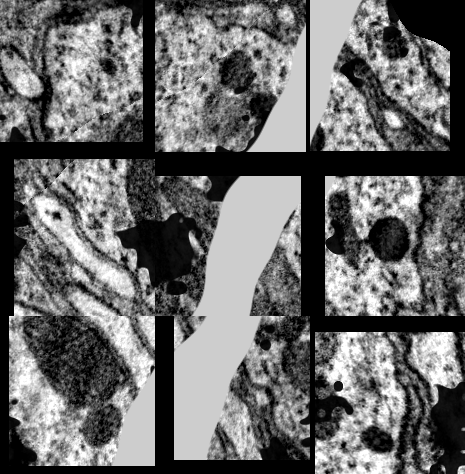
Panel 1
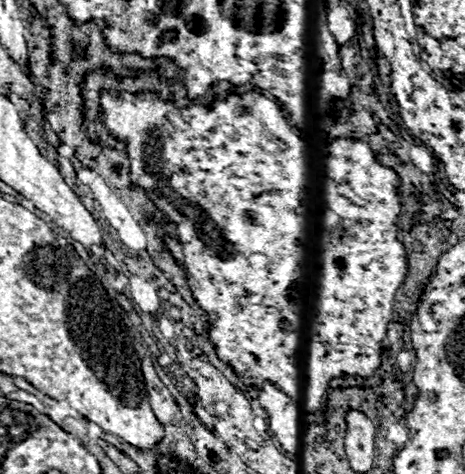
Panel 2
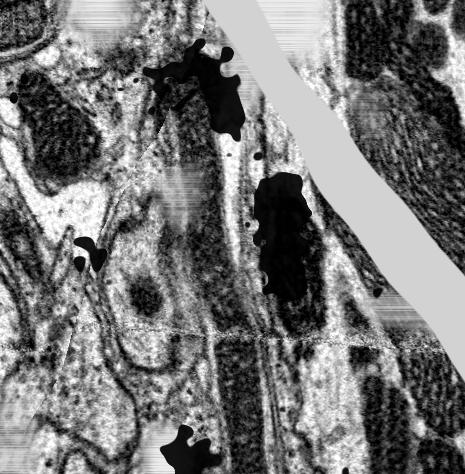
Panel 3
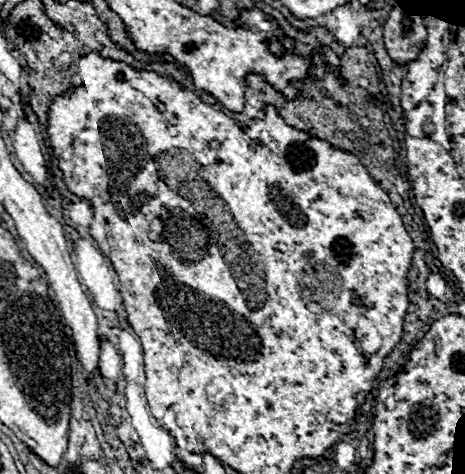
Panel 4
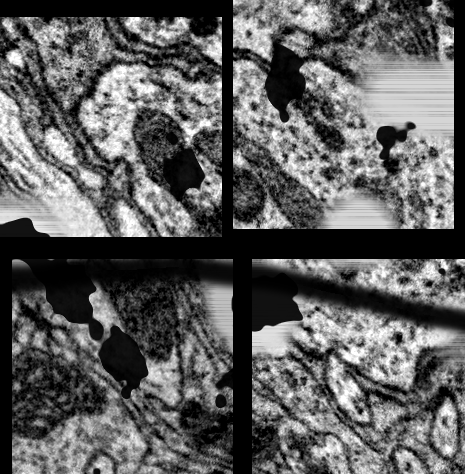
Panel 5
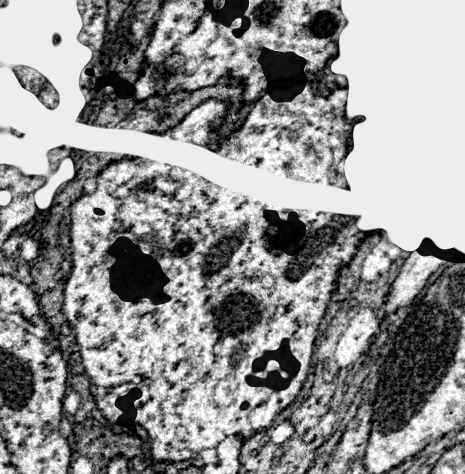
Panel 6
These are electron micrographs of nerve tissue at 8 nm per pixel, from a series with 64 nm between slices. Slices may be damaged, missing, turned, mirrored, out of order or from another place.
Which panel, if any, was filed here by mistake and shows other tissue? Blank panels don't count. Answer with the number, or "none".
3

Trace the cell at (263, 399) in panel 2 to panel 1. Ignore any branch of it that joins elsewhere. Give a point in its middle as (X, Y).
(20, 76)

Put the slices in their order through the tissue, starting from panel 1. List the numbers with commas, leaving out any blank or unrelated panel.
1, 4, 5, 6, 2

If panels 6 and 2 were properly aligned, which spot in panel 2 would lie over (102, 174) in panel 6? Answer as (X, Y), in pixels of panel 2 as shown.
(370, 144)

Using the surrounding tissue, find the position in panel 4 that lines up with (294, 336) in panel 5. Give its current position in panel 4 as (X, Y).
(180, 441)

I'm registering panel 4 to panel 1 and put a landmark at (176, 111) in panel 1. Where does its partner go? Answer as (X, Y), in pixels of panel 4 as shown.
(298, 336)

